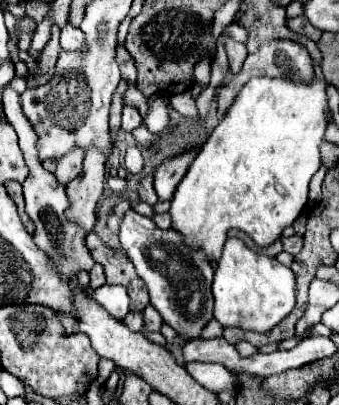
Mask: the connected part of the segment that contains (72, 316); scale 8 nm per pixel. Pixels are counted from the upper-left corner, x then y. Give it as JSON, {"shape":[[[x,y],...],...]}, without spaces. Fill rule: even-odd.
{"shape":[[[55,311],[55,313],[57,313],[57,319],[61,321],[61,325],[63,325],[63,329],[65,329],[65,335],[69,335],[69,333],[75,333],[75,331],[77,331],[79,317],[77,317],[77,313],[75,313],[75,311],[71,311],[71,313]]]}

